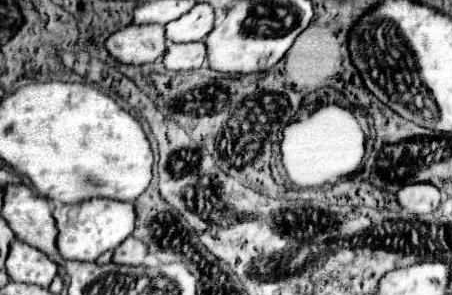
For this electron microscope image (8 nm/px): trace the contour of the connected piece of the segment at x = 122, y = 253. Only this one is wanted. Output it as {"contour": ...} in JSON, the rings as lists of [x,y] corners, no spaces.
{"contour":[[[128,237],[116,251],[114,251],[114,263],[120,263],[120,265],[140,265],[144,261],[148,253],[148,247],[146,243],[134,239],[134,237]]]}

